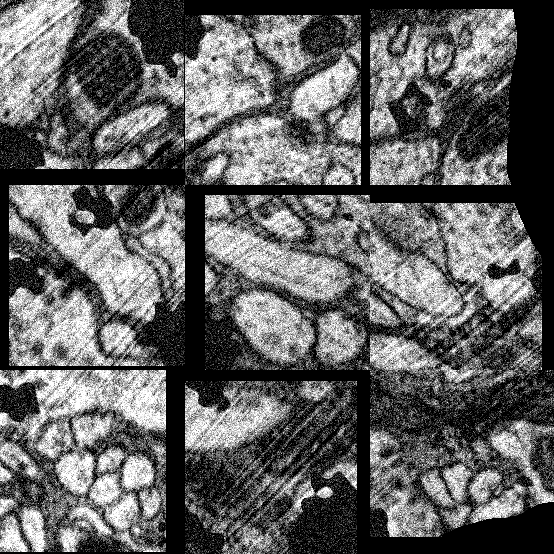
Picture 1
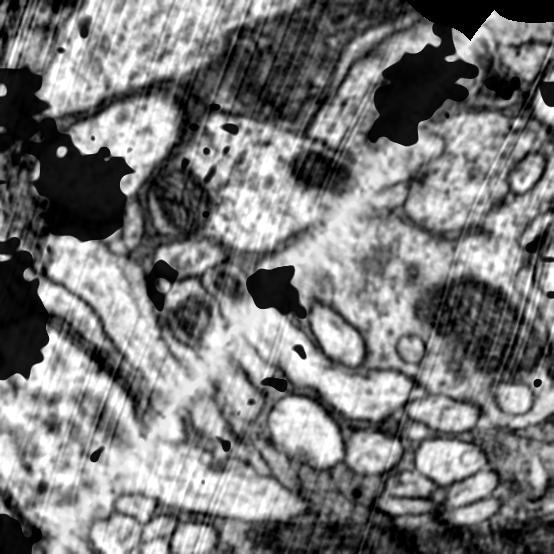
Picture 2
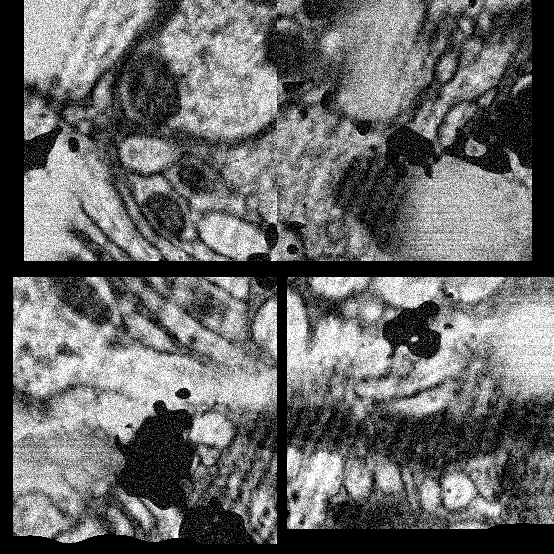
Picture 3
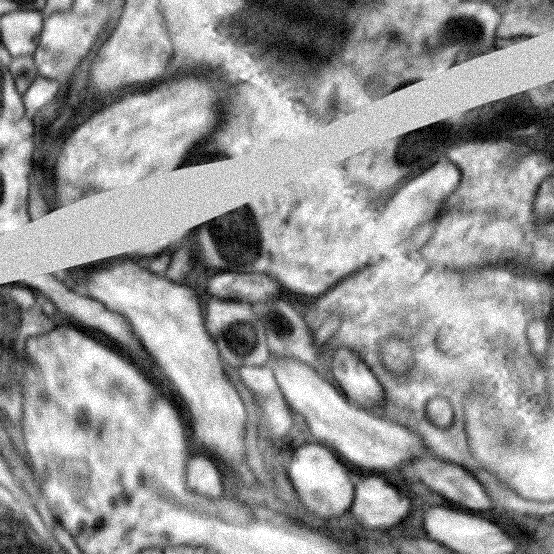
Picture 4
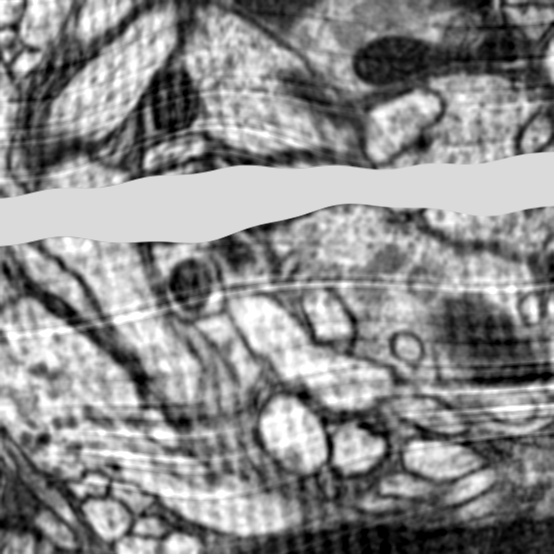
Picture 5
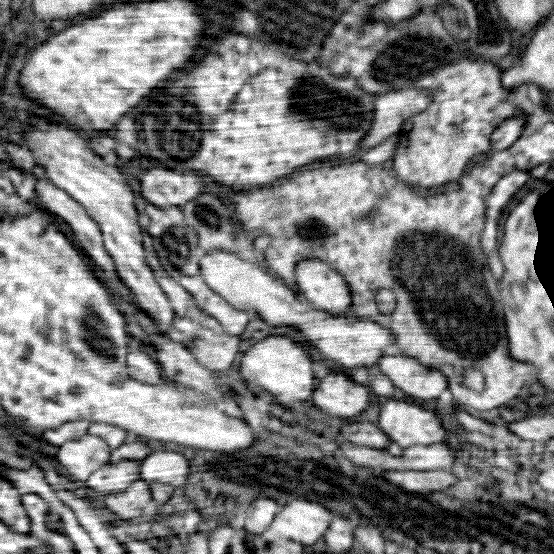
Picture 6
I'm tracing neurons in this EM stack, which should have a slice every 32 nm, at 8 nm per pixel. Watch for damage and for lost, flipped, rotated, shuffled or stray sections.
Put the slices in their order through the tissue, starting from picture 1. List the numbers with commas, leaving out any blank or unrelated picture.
1, 4, 5, 2, 6, 3

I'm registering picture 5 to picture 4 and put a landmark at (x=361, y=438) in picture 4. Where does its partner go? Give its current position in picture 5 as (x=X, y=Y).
(x=329, y=378)

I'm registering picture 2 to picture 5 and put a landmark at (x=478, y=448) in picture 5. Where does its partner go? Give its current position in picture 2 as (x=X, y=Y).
(x=485, y=444)

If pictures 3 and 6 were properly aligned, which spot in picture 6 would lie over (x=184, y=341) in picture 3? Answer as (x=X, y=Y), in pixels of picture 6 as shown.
(x=170, y=373)

